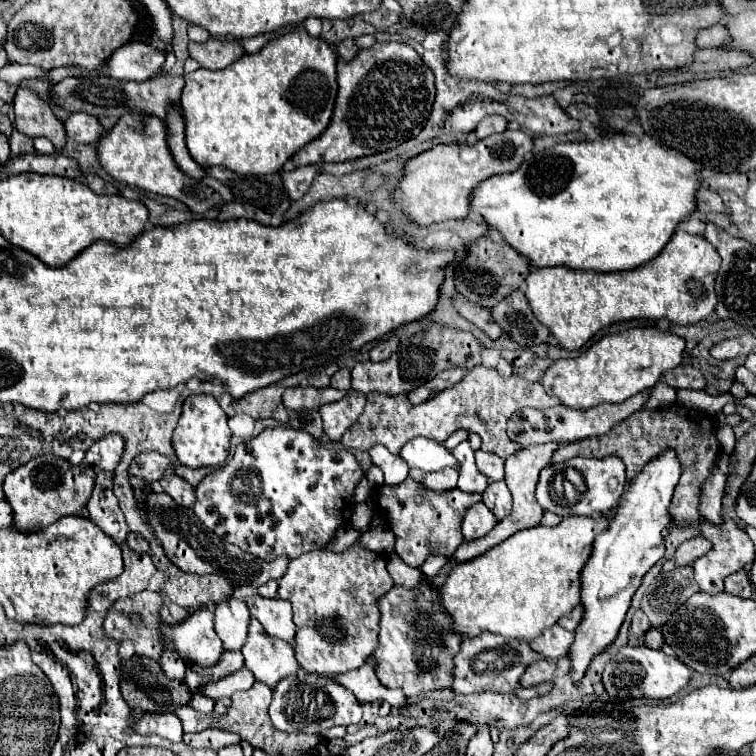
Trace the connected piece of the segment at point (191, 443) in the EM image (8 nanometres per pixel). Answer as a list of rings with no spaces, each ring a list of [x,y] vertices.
[[[189,395],[183,403],[183,413],[173,431],[173,449],[181,465],[187,467],[221,467],[229,455],[231,431],[227,415],[213,395]]]

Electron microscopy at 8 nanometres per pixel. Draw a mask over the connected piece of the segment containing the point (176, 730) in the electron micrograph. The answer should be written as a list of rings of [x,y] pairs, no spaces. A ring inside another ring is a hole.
[[[133,711],[129,725],[139,735],[159,735],[171,743],[181,743],[181,737],[183,737],[181,721],[175,717],[175,713],[159,713],[159,715],[143,713],[143,715],[137,715]]]

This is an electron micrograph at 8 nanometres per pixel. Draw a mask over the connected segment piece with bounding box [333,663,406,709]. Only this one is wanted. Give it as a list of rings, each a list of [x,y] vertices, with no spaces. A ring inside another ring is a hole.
[[[365,663],[363,667],[357,667],[347,673],[333,675],[333,679],[339,681],[341,687],[347,687],[349,691],[353,691],[353,695],[355,695],[355,699],[359,699],[359,703],[381,699],[381,701],[387,701],[391,707],[401,709],[406,700],[403,691],[387,689],[379,683],[371,663]]]

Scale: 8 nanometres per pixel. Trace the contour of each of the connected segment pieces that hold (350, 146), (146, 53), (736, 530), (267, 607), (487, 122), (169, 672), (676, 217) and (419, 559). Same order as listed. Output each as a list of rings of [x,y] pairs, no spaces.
[[[375,43],[371,49],[361,49],[361,53],[351,61],[339,61],[337,63],[337,99],[335,99],[335,111],[331,117],[331,123],[327,125],[327,131],[319,135],[319,139],[313,139],[305,147],[301,147],[293,157],[293,167],[311,165],[311,163],[339,163],[349,161],[365,155],[373,155],[379,151],[393,149],[401,145],[403,141],[419,135],[425,121],[429,119],[433,97],[435,97],[435,79],[433,73],[421,63],[421,57],[417,51],[405,43]]]
[[[127,43],[119,47],[101,67],[101,73],[119,81],[147,81],[165,61],[165,55],[145,43]]]
[[[721,513],[723,517],[723,523],[721,525],[713,525],[711,521],[703,521],[703,537],[707,537],[709,543],[713,543],[711,551],[703,557],[699,557],[695,563],[693,563],[693,571],[695,571],[695,581],[699,583],[701,591],[705,593],[721,593],[723,591],[723,579],[731,573],[737,573],[745,567],[749,567],[755,559],[755,553],[753,553],[753,543],[749,539],[749,535],[733,521],[729,519],[725,513]]]
[[[261,595],[255,597],[247,597],[245,599],[251,617],[259,619],[259,623],[263,625],[263,629],[273,635],[279,637],[287,643],[293,641],[295,635],[295,623],[291,619],[291,603],[273,597],[273,599],[265,599]]]
[[[491,115],[491,117],[485,117],[485,119],[477,125],[475,133],[477,133],[479,139],[483,139],[483,137],[489,137],[489,135],[493,135],[493,133],[503,133],[503,131],[507,129],[507,125],[509,125],[509,121],[507,121],[505,117],[501,117],[501,115]]]
[[[163,651],[163,655],[159,657],[159,665],[163,669],[163,673],[169,677],[169,679],[185,679],[185,671],[187,671],[187,665],[185,661],[173,651]]]
[[[603,135],[595,141],[581,141],[581,143],[557,143],[551,149],[545,149],[531,159],[523,161],[517,171],[511,175],[493,175],[487,179],[487,183],[481,183],[475,189],[475,195],[471,195],[471,211],[479,213],[483,217],[483,223],[487,227],[495,227],[507,245],[511,245],[519,255],[527,257],[533,267],[569,267],[569,269],[585,269],[585,271],[625,271],[625,269],[635,269],[647,261],[651,261],[671,239],[675,225],[687,217],[695,209],[695,191],[699,189],[699,181],[695,181],[695,173],[699,171],[699,165],[687,159],[685,155],[657,143],[653,137],[633,137],[633,135]]]
[[[407,477],[401,485],[381,485],[379,492],[376,489],[375,500],[391,531],[395,531],[395,553],[409,567],[421,567],[429,555],[449,557],[455,553],[455,549],[463,543],[463,515],[471,505],[481,501],[481,495],[465,493],[457,487],[437,493]]]

